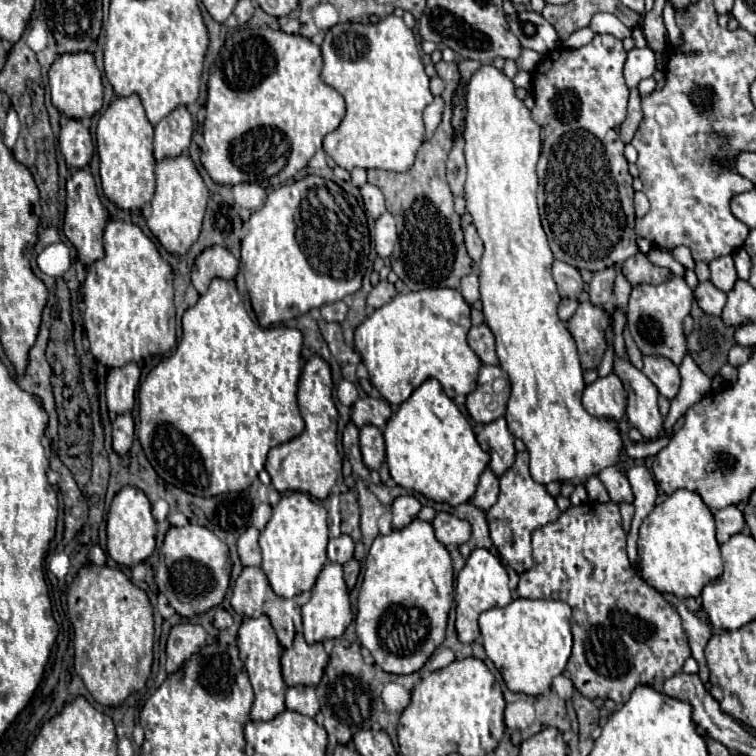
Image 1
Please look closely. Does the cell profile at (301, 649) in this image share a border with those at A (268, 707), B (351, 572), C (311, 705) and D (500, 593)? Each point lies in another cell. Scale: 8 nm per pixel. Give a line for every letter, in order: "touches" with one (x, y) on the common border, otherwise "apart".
A: touches (281, 671)
B: apart
C: touches (302, 684)
D: apart

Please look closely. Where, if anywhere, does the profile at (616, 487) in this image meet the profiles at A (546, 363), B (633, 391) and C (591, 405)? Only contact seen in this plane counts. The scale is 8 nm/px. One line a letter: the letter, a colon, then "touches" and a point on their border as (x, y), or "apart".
A: touches (605, 467)
B: apart
C: apart

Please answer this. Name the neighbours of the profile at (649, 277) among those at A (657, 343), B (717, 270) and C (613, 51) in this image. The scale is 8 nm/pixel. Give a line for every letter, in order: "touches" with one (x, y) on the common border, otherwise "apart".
A: touches (653, 284)
B: apart
C: touches (629, 257)

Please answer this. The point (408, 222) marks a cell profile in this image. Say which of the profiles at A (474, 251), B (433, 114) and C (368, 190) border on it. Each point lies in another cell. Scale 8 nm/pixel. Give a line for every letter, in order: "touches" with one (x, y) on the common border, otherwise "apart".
A: touches (466, 248)
B: touches (441, 118)
C: touches (381, 192)

